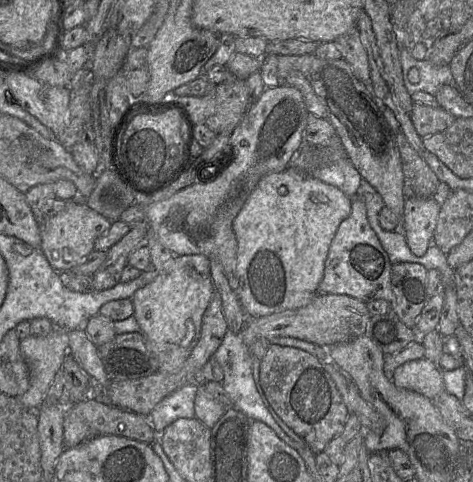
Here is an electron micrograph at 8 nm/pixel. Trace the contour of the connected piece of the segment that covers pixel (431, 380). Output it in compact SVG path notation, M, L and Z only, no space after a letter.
M426 358L405 362L394 372L396 387L411 390L434 401L444 391L442 370Z

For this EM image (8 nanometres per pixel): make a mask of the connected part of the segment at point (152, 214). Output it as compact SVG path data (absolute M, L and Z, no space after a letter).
M295 87L266 88L230 134L231 156L227 155L218 168L201 176L206 181L145 205L151 233L175 255L203 254L216 258L229 276L235 276L238 243L233 221L264 176L291 166L304 144L308 114L304 98Z

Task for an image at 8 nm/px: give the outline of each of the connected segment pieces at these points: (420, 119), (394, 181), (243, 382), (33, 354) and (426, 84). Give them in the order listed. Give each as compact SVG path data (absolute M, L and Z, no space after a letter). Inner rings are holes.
M414 104L410 112L412 124L421 138L442 132L452 125L456 118L441 108Z
M314 53L303 54L303 55L278 55L277 68L278 68L280 78L286 79L289 72L291 72L293 70L298 70L309 80L315 93L318 95L321 102L326 107L326 110L328 112L328 120L335 128L337 134L340 136L342 145L346 151L348 159L351 161L353 166L359 172L362 179L364 181L366 181L367 183L369 183L372 187L374 187L376 189L376 191L380 194L380 196L382 197L382 199L384 201L385 206L390 208L401 219L403 216L403 213L404 213L404 206L405 206L405 201L406 201L406 197L404 196L404 193L403 193L404 175L403 175L403 170L402 170L401 157L400 157L399 149L397 147L397 142L396 142L396 138L395 138L395 135L393 133L393 130L391 129L391 127L388 124L387 120L385 119L383 113L378 108L377 104L375 103L375 101L373 99L374 95L372 93L372 88L371 88L371 79L370 79L370 85L365 85L363 82L361 82L356 77L351 66L348 64L348 62L346 60L344 60L342 58L337 59L337 60L320 59Z
M228 329L222 343L214 352L211 361L217 362L223 370L224 378L221 384L231 398L233 407L244 413L251 421L256 420L265 423L284 443L295 449L302 456L304 449L280 428L261 399L253 377L253 356L242 335Z
M54 327L46 336L29 336L21 340L20 349L29 368L30 383L19 399L25 408L37 410L69 354L68 331Z
M400 48L400 61L402 66L404 85L410 95L424 91L433 96L444 85L454 85L454 78L450 71L450 66L438 66L428 60L415 60L409 48ZM411 69L418 70L418 82L411 83L406 79L406 75Z

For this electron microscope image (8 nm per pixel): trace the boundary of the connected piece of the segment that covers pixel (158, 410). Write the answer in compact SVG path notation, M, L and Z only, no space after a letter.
M190 382L167 395L147 416L156 434L180 418L195 418L194 400L200 385Z

